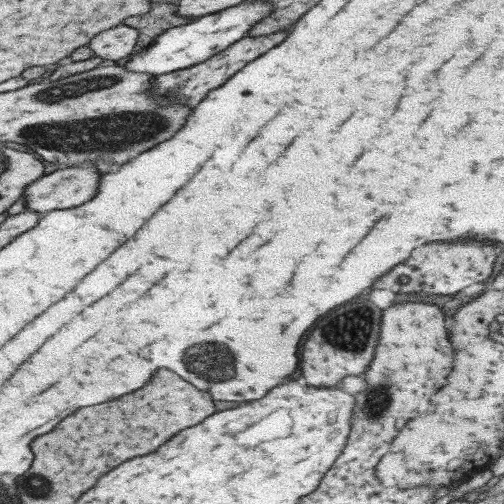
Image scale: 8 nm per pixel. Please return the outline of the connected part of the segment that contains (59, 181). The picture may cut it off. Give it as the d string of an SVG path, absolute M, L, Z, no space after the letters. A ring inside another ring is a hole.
M63 168L41 176L23 188L25 208L46 213L77 207L91 200L102 178L95 168Z

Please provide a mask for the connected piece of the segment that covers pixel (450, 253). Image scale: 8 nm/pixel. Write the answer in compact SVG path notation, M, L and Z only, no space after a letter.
M465 242L465 244L425 244L411 252L409 260L403 260L393 268L393 272L387 272L373 284L373 288L379 290L391 290L401 294L411 292L423 292L423 294L451 295L459 292L465 286L471 286L475 282L486 280L493 270L493 262L498 254L497 248L477 242Z

